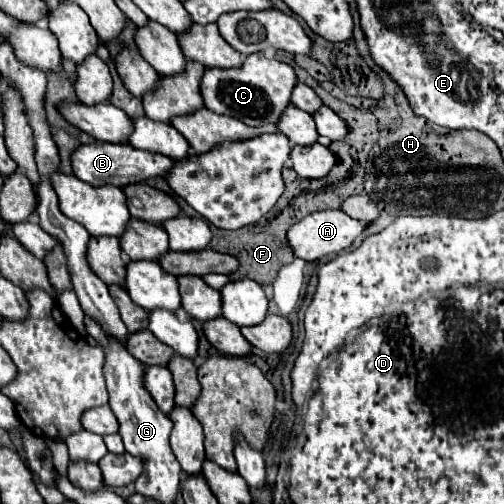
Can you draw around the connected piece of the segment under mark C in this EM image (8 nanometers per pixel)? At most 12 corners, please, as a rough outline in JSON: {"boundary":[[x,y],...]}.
{"boundary":[[252,53],[206,67],[204,105],[250,127],[278,123],[294,69]]}

